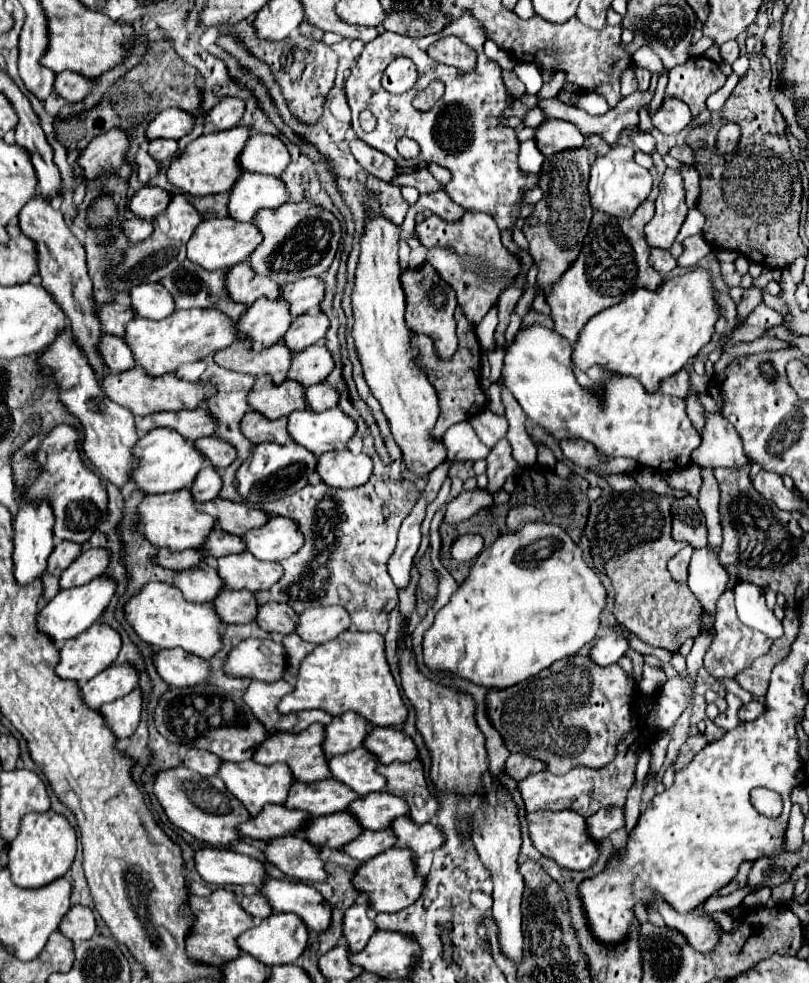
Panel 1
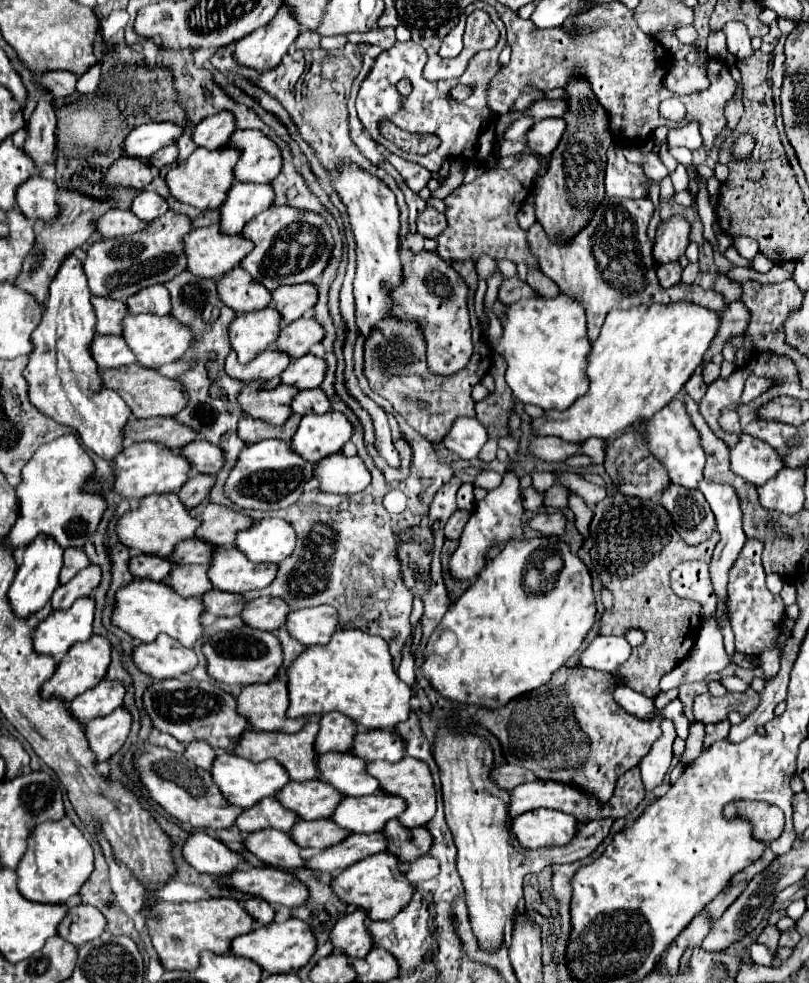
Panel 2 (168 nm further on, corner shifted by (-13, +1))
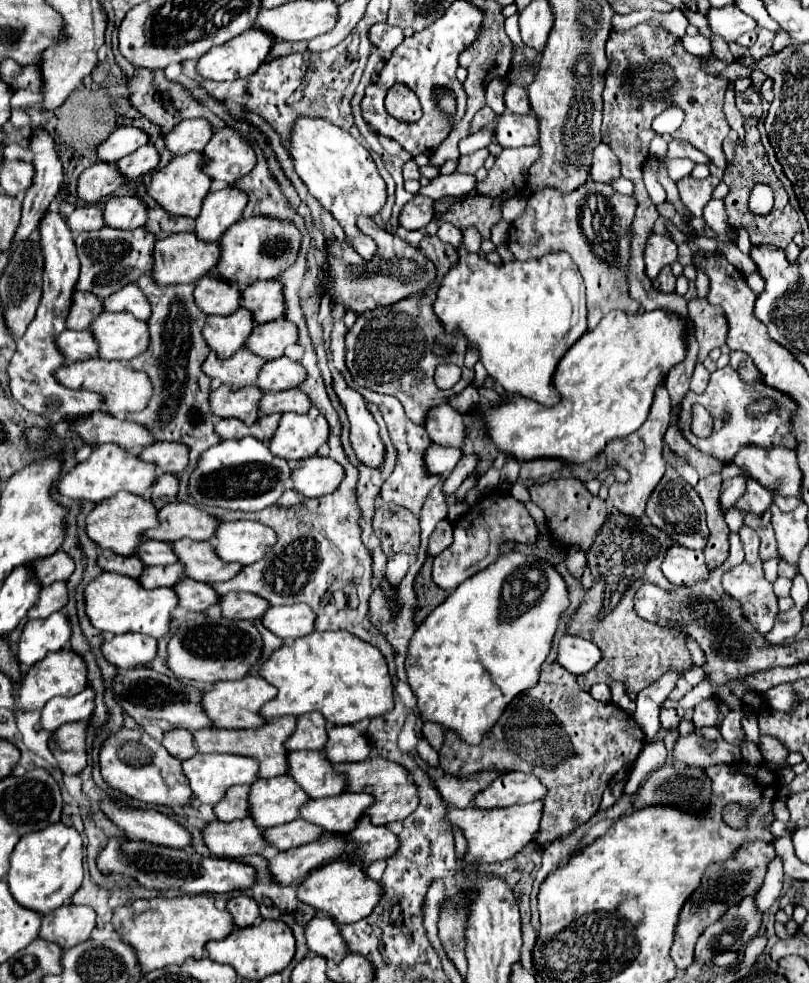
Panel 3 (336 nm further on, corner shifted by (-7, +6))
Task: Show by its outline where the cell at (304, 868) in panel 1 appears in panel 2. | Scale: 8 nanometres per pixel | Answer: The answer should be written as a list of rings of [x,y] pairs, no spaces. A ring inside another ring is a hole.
[[[260,830],[248,834],[244,844],[250,852],[254,852],[262,862],[272,868],[290,870],[306,866],[306,860],[300,854],[302,848],[290,838],[290,834],[282,830]]]

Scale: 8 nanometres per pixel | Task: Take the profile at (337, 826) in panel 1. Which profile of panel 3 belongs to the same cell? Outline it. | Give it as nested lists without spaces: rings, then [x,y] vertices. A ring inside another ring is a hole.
[[[298,817],[290,823],[282,823],[278,827],[264,829],[262,833],[264,833],[264,839],[268,841],[268,845],[276,847],[278,851],[288,851],[292,847],[300,847],[300,845],[320,839],[322,829],[304,821],[302,817]]]

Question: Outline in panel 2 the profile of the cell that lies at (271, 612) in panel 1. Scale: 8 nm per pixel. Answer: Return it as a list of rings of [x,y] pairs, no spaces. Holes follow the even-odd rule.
[[[260,596],[258,600],[252,600],[246,604],[242,618],[250,628],[274,632],[274,630],[286,626],[288,612],[290,612],[290,608],[286,606],[286,602],[282,602],[282,598]]]

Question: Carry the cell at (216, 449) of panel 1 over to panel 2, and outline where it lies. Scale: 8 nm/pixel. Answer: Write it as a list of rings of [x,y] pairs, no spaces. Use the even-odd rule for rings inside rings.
[[[194,440],[190,446],[184,446],[182,452],[186,452],[196,472],[202,474],[216,474],[226,462],[226,452],[206,440]]]

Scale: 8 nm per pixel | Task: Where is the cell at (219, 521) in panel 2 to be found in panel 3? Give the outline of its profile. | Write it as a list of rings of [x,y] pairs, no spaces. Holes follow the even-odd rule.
[[[178,501],[158,509],[158,521],[160,521],[158,527],[144,531],[144,539],[170,543],[180,537],[188,537],[194,541],[208,541],[212,539],[212,533],[216,531],[218,523],[206,511]]]

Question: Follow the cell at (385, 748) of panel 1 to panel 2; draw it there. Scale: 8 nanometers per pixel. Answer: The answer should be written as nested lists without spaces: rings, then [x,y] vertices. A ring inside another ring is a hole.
[[[360,730],[352,750],[366,762],[398,762],[406,752],[406,742],[392,730]]]

